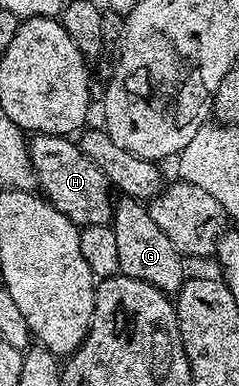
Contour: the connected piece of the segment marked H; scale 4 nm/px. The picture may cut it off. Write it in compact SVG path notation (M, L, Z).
M53 133L36 134L29 141L29 158L45 200L67 215L71 223L79 227L99 227L112 222L115 197L110 183L76 140L68 136L56 137Z

